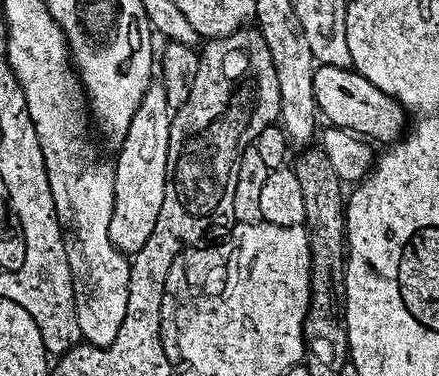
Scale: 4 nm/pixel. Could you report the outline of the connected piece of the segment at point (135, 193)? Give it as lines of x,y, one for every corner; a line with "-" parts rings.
161,82
151,83
144,94
136,114
126,131
126,137
117,145
118,161
113,161
114,170
114,209
112,222
108,226
108,234
114,247
121,252
133,254
139,252
152,235
156,227
156,218
160,218
160,206
164,206
164,190
166,189
166,167
168,166
168,134
170,133
170,117
172,110
168,106
168,94
164,92

